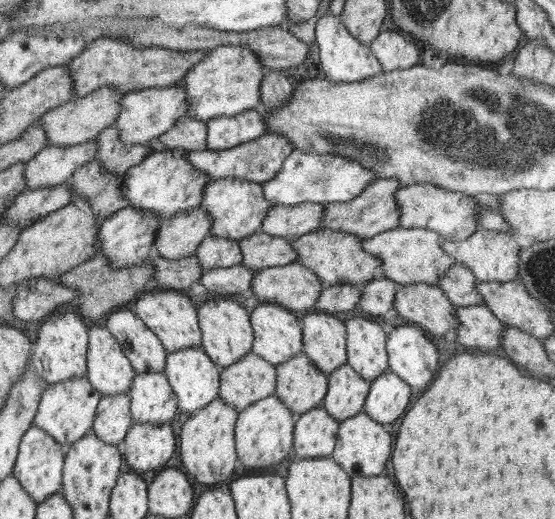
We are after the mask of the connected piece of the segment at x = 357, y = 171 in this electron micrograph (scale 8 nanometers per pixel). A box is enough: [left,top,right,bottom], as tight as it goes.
[262,149,375,205]

